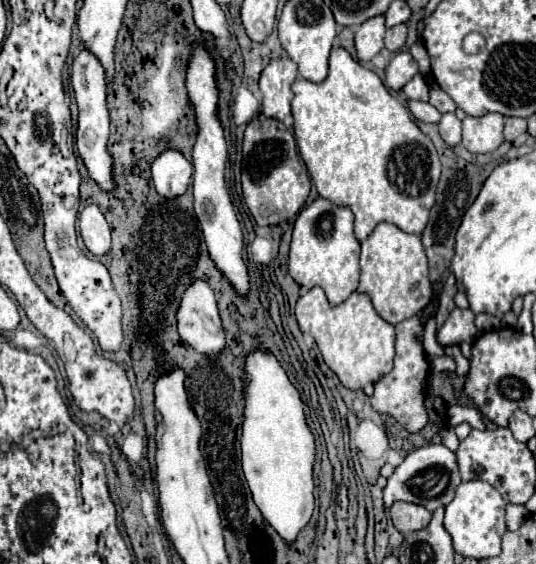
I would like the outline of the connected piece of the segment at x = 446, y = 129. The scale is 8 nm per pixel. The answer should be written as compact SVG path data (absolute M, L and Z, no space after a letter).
M443 114L439 120L439 134L449 144L455 146L461 142L461 120L455 114Z

